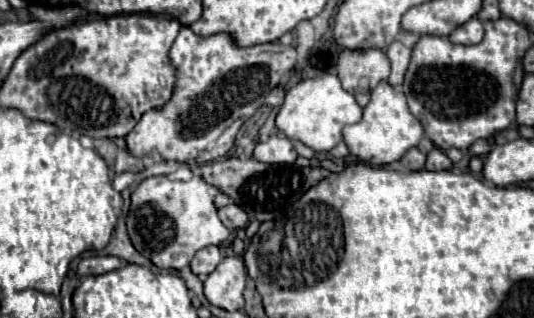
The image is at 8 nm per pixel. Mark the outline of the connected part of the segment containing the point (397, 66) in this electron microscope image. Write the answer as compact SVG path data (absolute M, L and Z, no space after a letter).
M393 41L393 43L387 47L385 55L387 55L389 61L391 61L391 75L389 75L387 81L389 81L393 87L397 87L397 85L403 83L403 75L405 75L407 65L409 65L411 49L405 47L405 45L399 43L399 41Z

